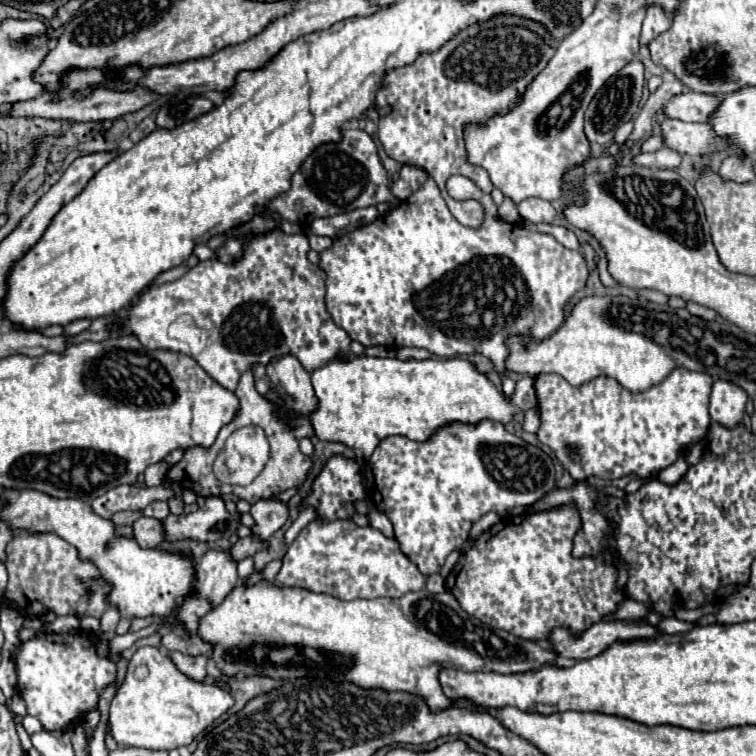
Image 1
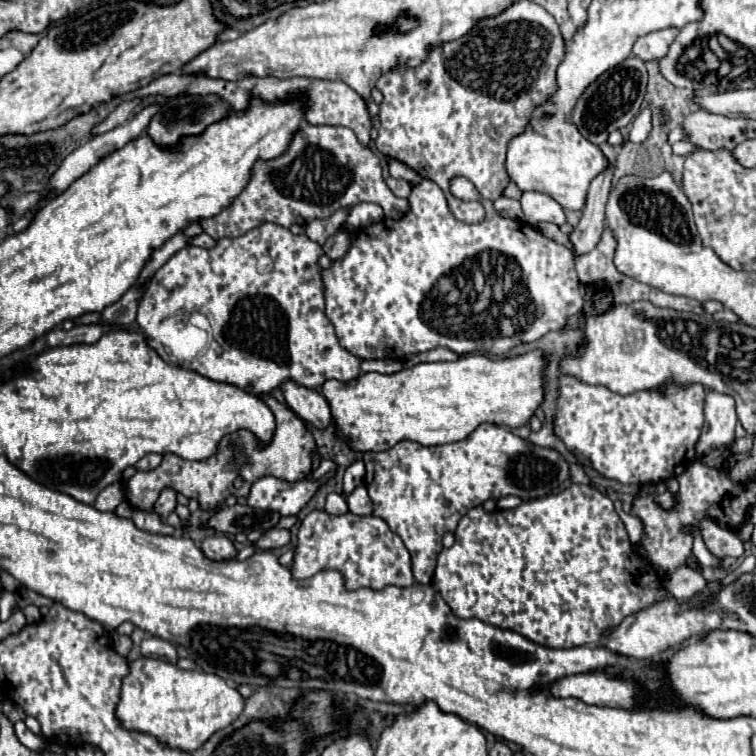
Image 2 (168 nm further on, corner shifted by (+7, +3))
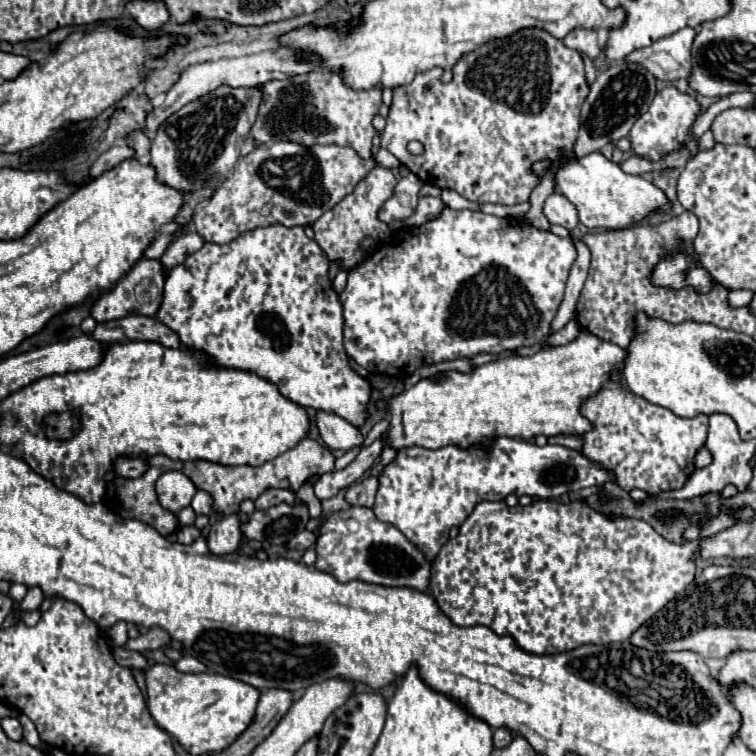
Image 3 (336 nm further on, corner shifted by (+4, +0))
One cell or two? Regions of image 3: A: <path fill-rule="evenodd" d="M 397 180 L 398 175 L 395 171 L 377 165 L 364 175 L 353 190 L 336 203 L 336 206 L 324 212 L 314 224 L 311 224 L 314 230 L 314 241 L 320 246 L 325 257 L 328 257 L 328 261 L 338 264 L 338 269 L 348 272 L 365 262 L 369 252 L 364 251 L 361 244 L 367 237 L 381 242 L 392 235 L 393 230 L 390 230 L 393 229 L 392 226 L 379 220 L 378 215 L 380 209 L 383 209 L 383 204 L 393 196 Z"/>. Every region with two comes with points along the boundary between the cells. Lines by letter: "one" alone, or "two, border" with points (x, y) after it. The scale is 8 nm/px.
A: one

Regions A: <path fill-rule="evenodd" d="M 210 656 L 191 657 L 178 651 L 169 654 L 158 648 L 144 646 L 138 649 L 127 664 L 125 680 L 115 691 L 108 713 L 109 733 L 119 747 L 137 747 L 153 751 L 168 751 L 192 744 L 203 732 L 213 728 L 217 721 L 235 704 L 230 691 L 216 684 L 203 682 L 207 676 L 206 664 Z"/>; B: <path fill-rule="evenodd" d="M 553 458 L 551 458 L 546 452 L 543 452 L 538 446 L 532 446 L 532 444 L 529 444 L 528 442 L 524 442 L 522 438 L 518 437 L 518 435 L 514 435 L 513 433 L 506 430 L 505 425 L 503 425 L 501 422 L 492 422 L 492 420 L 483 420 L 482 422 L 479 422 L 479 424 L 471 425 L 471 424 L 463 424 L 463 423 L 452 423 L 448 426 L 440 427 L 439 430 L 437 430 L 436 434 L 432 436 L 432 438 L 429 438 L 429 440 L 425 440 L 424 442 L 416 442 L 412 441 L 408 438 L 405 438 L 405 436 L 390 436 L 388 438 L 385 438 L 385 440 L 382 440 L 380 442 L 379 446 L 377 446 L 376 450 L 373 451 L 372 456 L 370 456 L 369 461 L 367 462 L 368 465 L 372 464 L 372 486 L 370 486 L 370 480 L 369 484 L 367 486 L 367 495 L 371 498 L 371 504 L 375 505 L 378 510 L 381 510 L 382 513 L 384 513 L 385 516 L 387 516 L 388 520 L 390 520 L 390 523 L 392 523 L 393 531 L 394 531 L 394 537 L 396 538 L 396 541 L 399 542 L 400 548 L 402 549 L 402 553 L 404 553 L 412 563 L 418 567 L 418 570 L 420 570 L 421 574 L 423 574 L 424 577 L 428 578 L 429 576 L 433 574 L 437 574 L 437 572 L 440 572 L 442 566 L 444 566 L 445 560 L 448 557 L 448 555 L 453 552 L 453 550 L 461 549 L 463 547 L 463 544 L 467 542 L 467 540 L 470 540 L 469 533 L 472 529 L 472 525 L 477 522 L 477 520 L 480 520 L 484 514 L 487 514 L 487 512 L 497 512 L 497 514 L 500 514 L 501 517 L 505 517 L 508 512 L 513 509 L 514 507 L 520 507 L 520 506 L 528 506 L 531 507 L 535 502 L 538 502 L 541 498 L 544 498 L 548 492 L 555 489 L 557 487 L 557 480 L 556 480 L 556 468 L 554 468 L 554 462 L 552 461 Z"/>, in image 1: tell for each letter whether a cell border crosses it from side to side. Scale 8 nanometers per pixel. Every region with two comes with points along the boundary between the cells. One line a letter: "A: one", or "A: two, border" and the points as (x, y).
A: two, border (168, 654), (171, 661), (184, 674), (202, 681)
B: one

